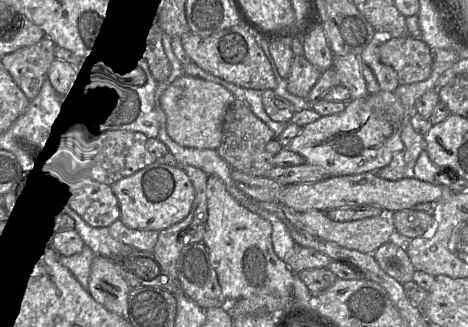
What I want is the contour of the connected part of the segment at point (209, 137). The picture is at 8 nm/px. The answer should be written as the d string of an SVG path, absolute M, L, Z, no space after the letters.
M183 75L162 94L160 105L166 116L169 137L186 148L217 150L222 141L222 124L234 95L223 86L201 78Z

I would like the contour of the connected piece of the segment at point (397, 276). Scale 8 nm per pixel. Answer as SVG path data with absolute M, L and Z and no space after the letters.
M393 239L383 244L373 256L382 270L401 284L413 280L416 269L401 240Z

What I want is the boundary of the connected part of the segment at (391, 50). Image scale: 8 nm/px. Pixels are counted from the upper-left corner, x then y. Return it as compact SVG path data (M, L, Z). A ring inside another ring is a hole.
M392 38L379 45L379 54L395 70L400 85L424 81L432 72L433 50L422 39Z

